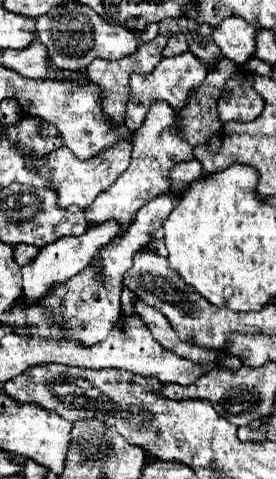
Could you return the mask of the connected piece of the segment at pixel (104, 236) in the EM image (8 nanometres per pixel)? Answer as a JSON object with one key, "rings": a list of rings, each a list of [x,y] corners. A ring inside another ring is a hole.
{"rings":[[[109,219],[109,221],[101,223],[101,225],[93,225],[81,237],[61,237],[53,245],[43,247],[39,251],[39,255],[29,265],[25,265],[21,269],[21,273],[23,273],[23,289],[25,289],[25,303],[41,299],[45,293],[49,293],[49,289],[53,285],[61,285],[61,283],[69,281],[73,275],[77,275],[79,271],[83,271],[91,263],[91,259],[97,255],[97,251],[101,247],[105,247],[119,233],[121,233],[121,225],[115,219]]]}

